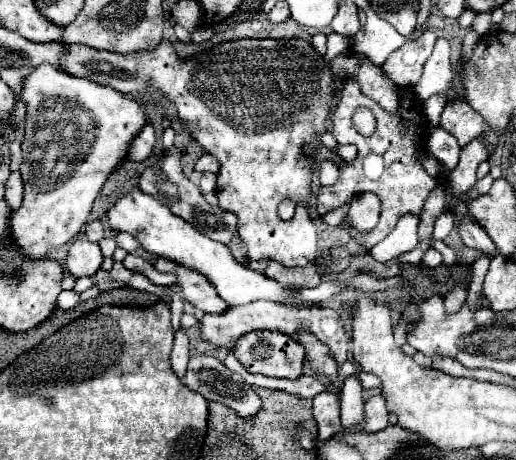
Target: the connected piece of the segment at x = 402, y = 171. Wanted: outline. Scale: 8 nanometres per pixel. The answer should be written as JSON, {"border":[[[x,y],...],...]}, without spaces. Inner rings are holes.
{"border":[[[347,83],[343,87],[343,91],[341,91],[339,105],[337,105],[337,109],[333,113],[333,135],[335,135],[335,139],[339,143],[357,145],[359,147],[359,155],[349,165],[341,165],[341,179],[335,185],[323,187],[319,191],[319,195],[317,195],[317,213],[325,215],[325,213],[337,209],[353,193],[371,191],[371,193],[379,195],[379,199],[381,199],[381,217],[379,217],[377,227],[371,229],[371,233],[367,235],[367,241],[363,243],[365,251],[369,251],[383,237],[387,237],[401,215],[405,215],[405,213],[419,215],[429,191],[439,185],[439,181],[429,177],[425,173],[425,169],[419,165],[419,161],[415,159],[415,151],[425,145],[425,131],[427,131],[427,123],[423,119],[423,107],[421,107],[419,99],[411,91],[407,91],[403,95],[403,99],[399,103],[399,113],[397,115],[389,115],[379,105],[375,105],[369,97],[361,95],[357,83]],[[357,107],[367,107],[375,115],[377,129],[369,137],[365,137],[359,131],[355,131],[353,113],[355,113]],[[403,129],[411,129],[413,133],[407,135],[407,133],[403,133]]]}

